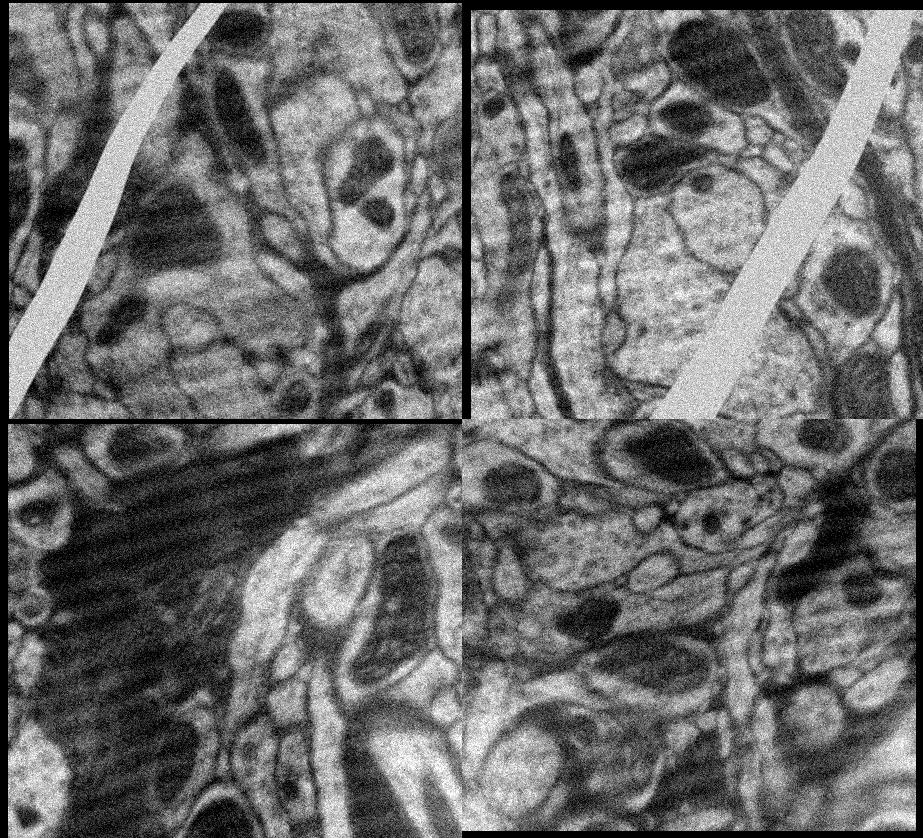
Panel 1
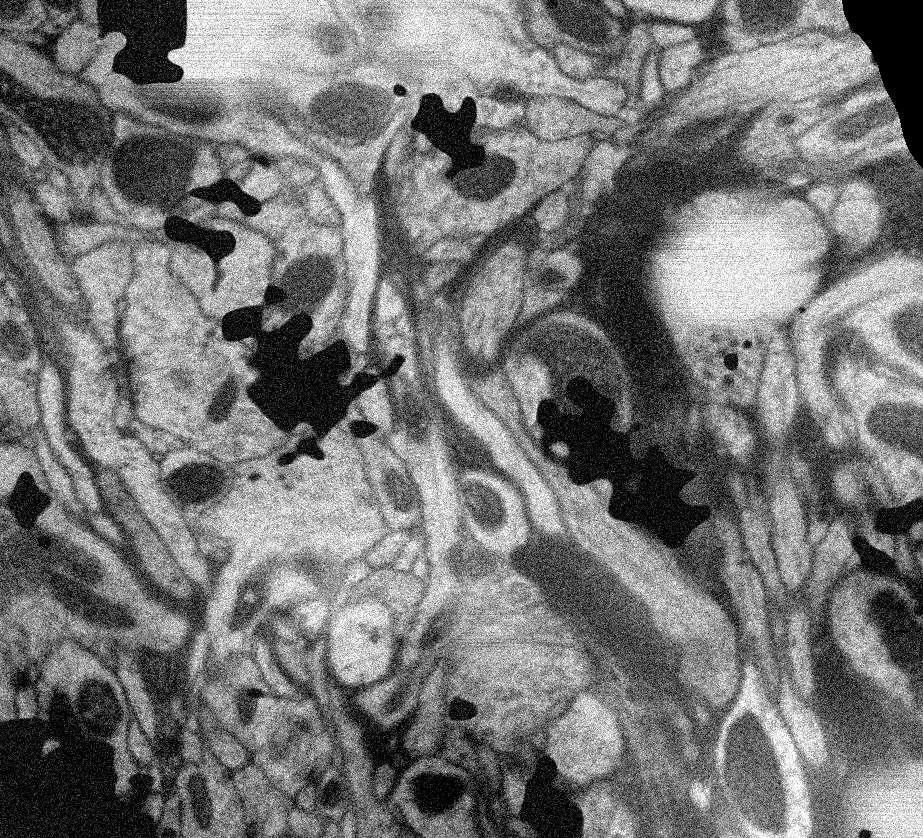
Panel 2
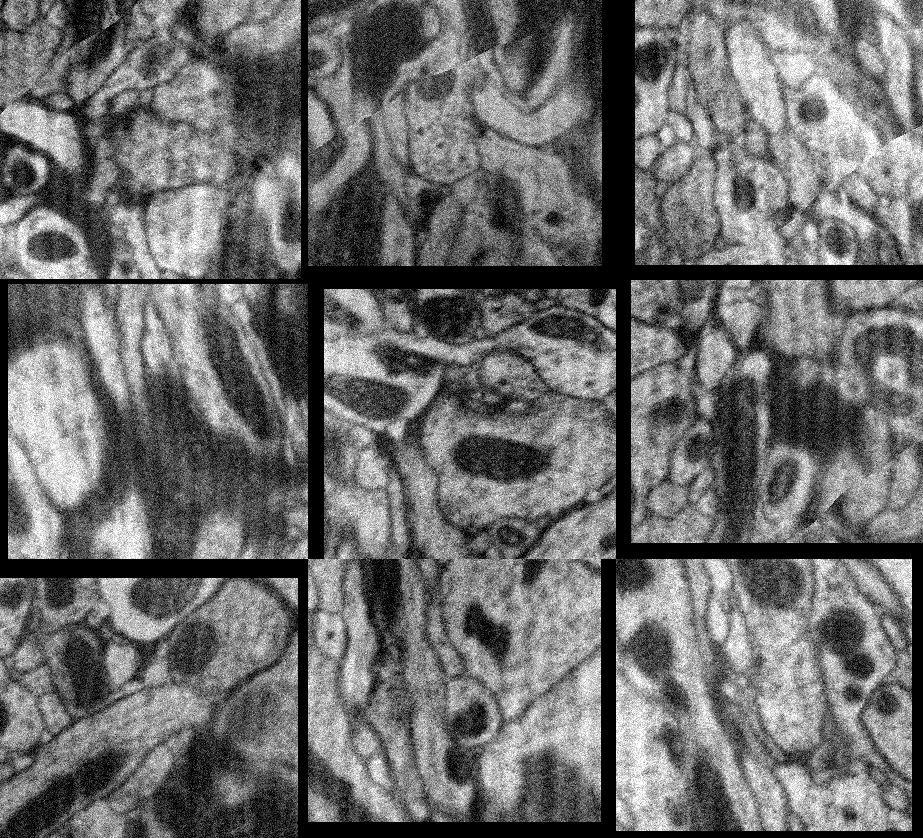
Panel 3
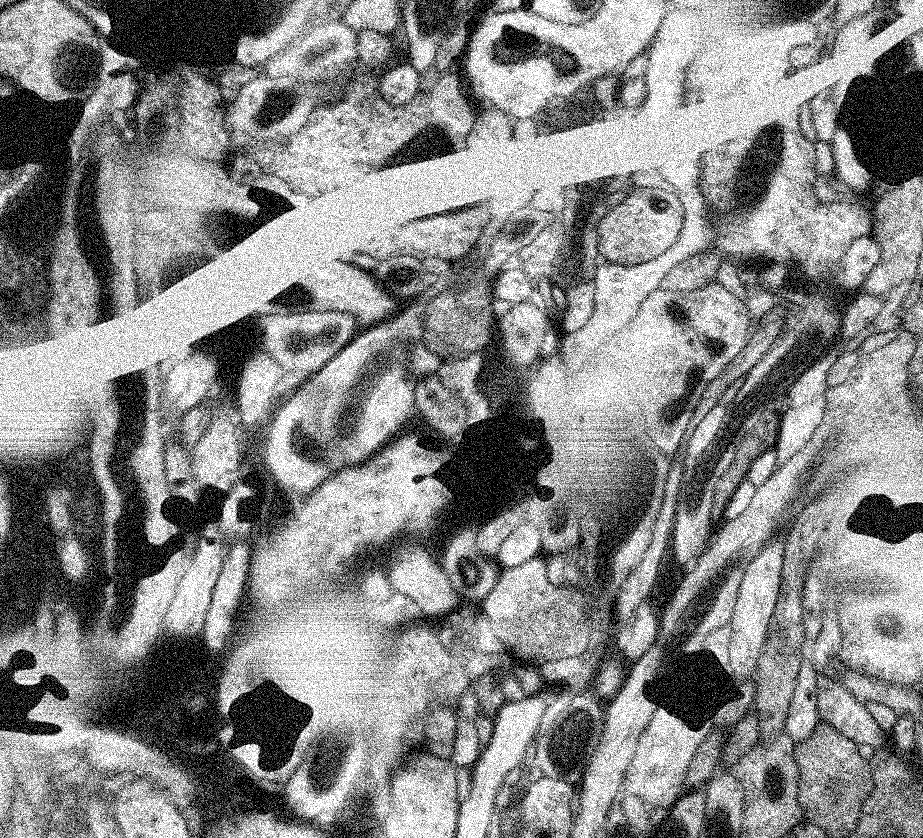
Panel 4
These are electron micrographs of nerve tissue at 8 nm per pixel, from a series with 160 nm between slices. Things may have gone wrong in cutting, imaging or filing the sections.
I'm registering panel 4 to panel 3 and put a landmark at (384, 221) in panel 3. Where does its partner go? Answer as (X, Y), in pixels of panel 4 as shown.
(249, 538)

